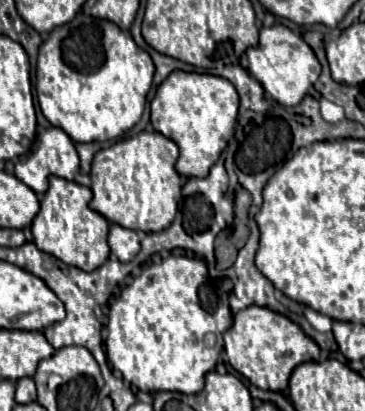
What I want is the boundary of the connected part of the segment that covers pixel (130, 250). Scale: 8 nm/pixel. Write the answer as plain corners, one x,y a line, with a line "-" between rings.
110,225
110,235
108,235
108,245
110,251
122,261
128,263
136,257
136,253
140,251
140,243
138,243
138,235
132,229
120,227
120,225

